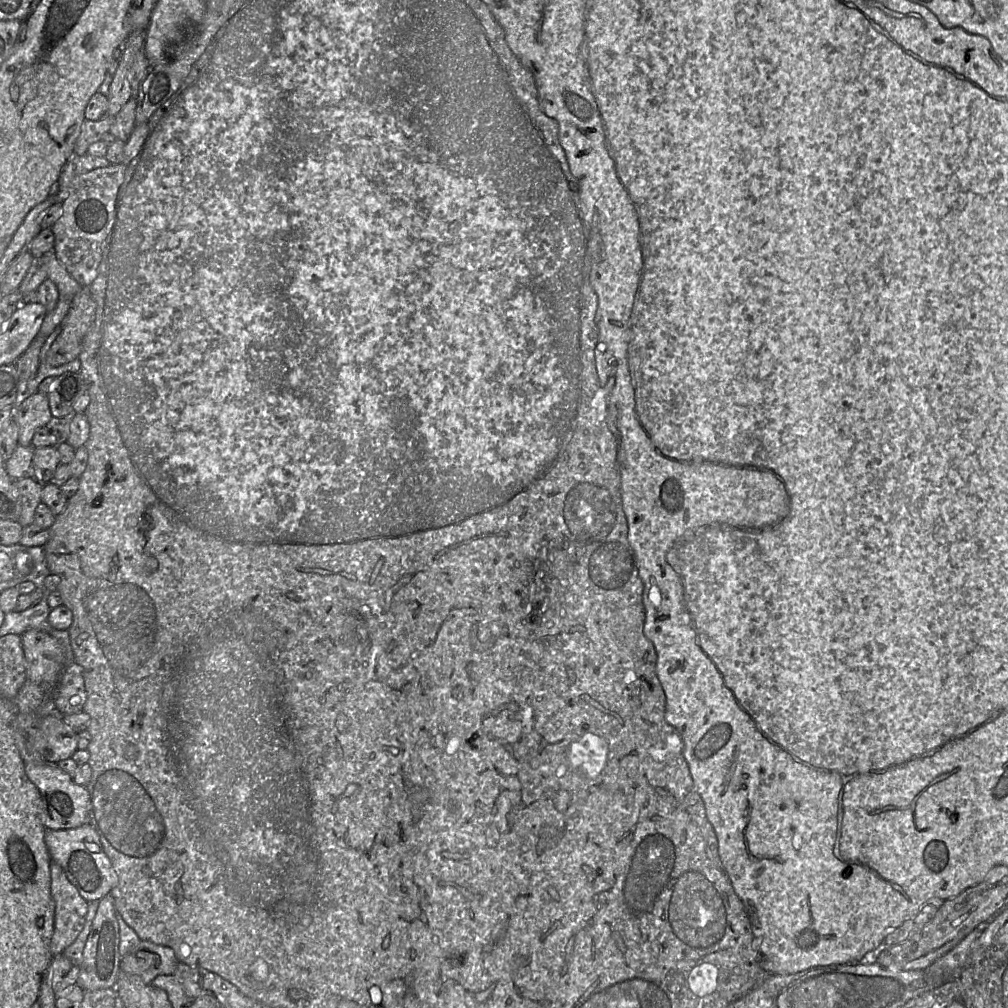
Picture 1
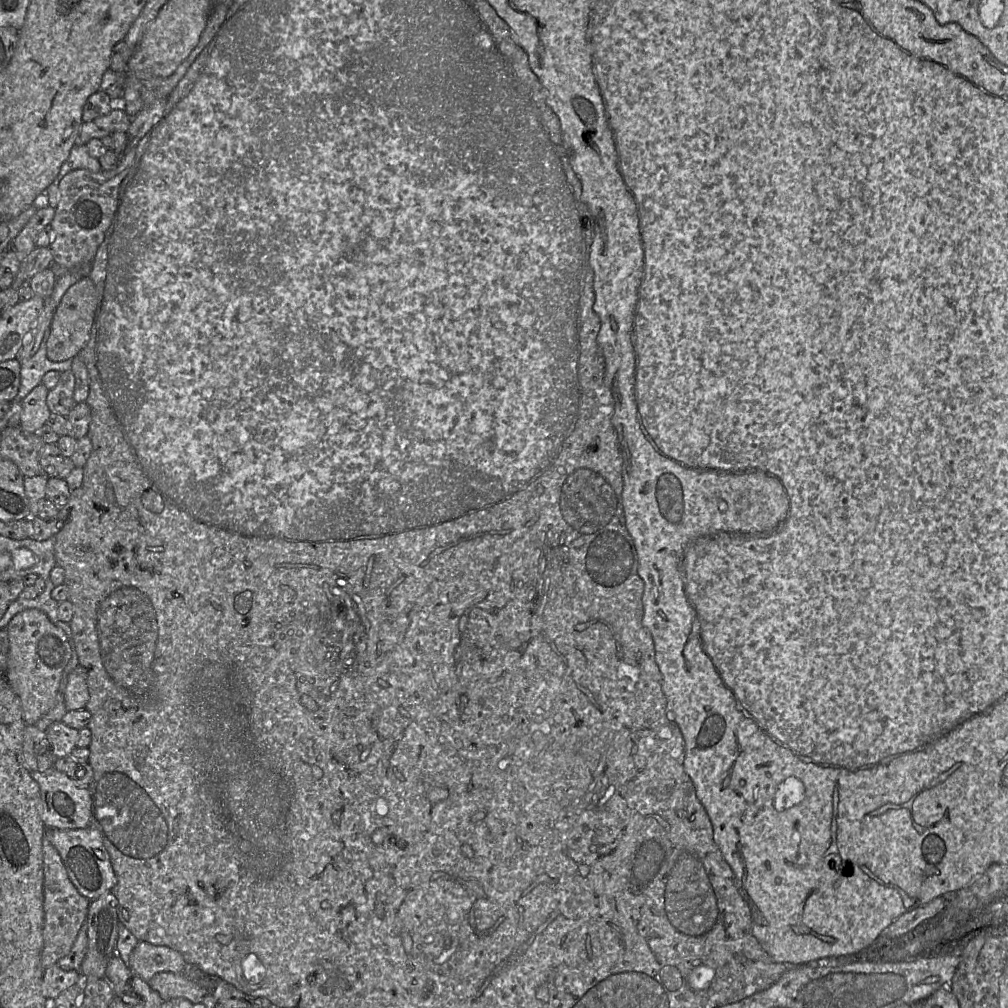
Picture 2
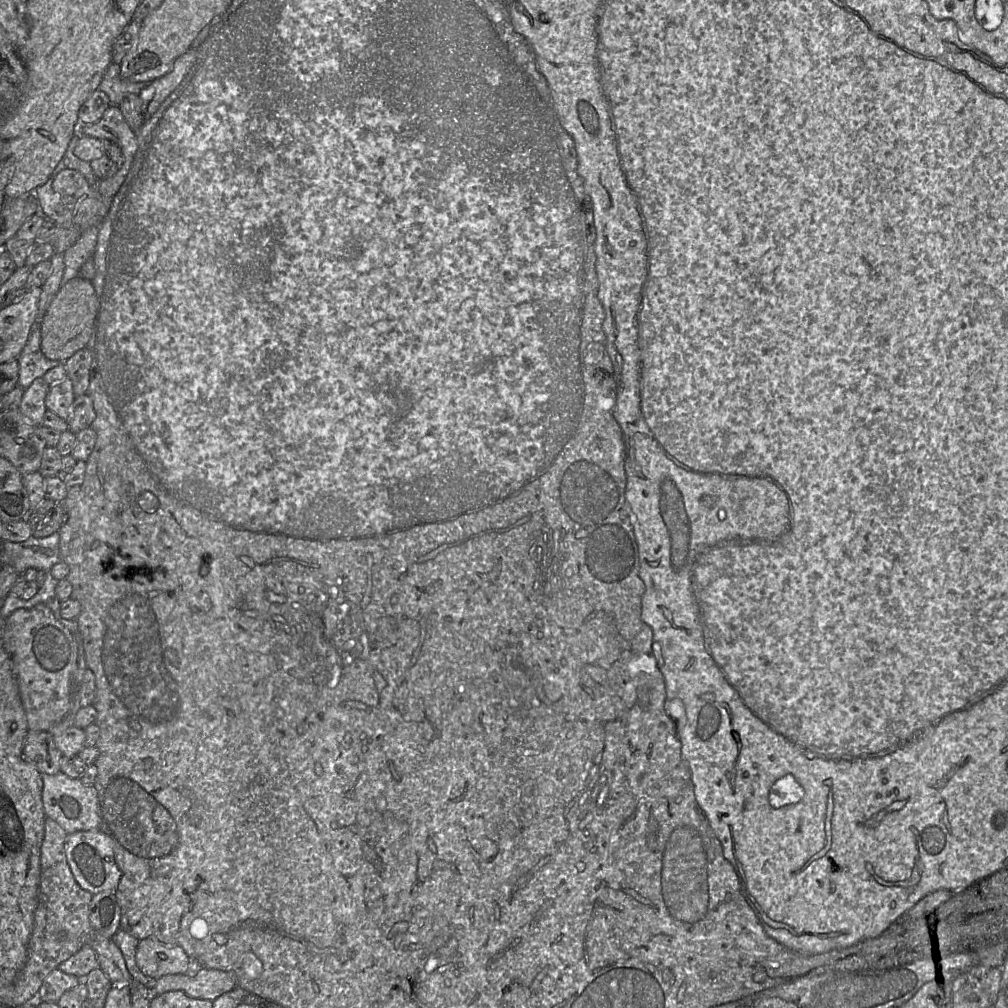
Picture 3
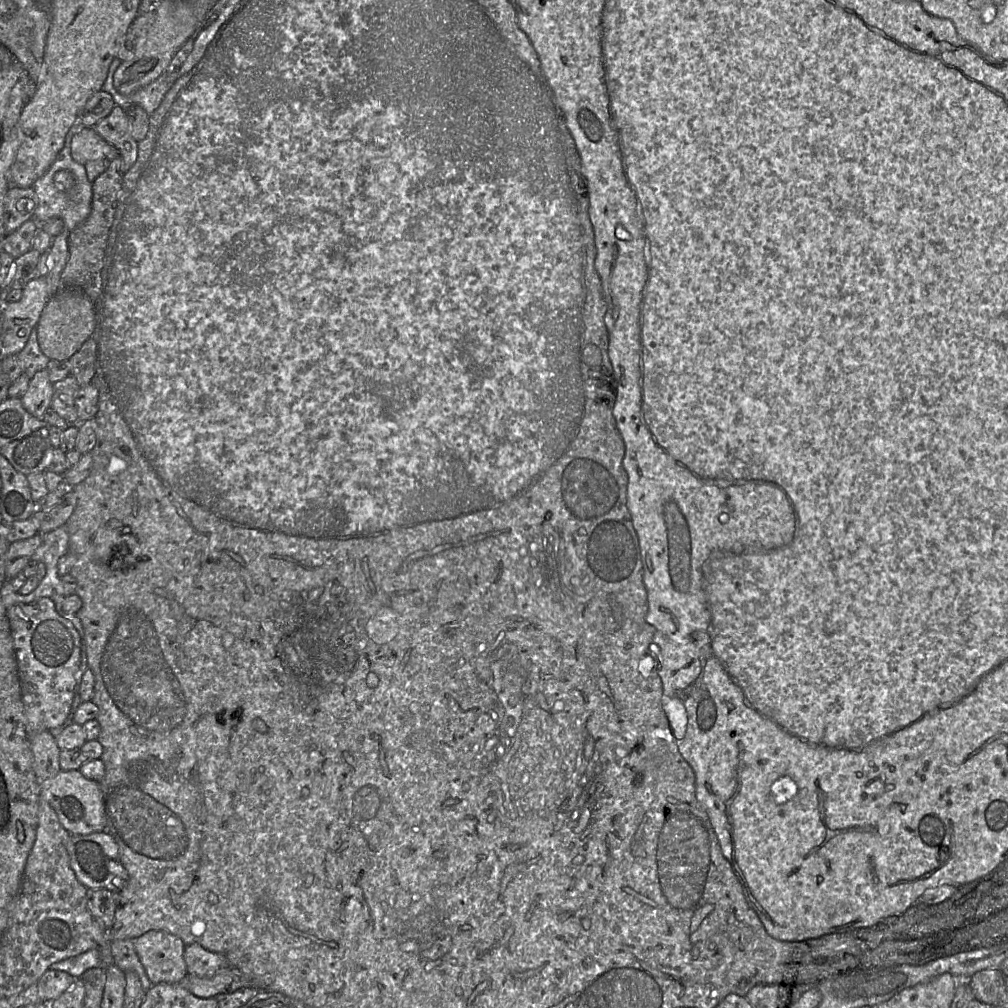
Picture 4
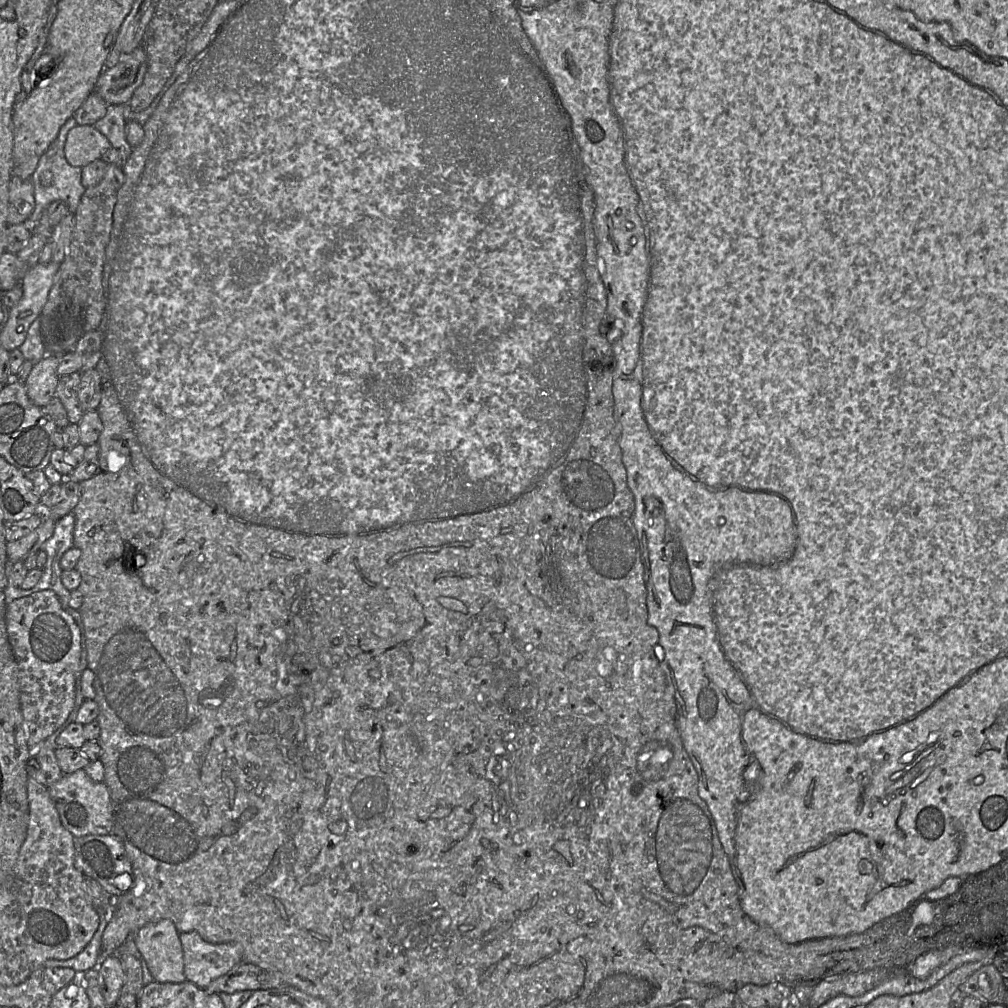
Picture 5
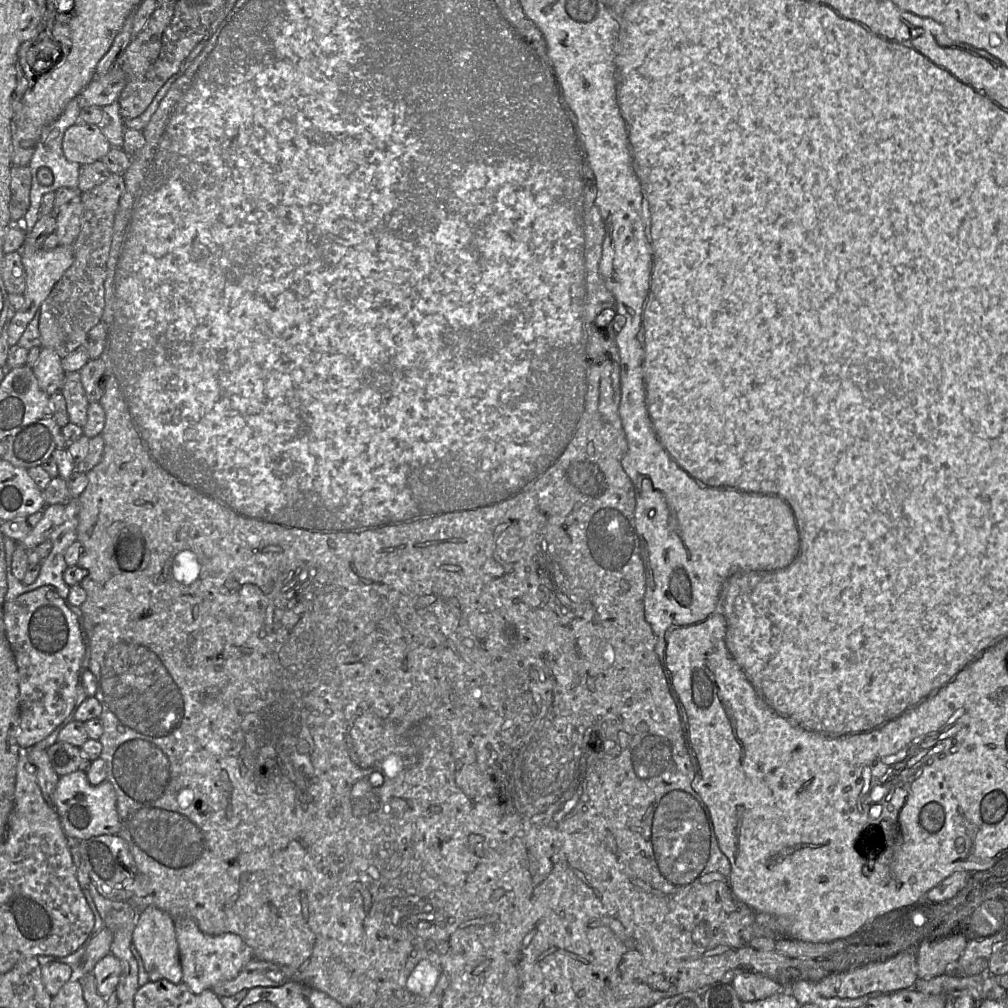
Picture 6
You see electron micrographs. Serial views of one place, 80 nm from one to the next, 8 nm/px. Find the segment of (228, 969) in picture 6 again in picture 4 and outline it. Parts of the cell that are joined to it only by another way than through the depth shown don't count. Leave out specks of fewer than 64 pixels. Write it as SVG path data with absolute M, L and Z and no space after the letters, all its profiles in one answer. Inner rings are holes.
M197 943L185 946L184 960L187 974L197 977L209 977L228 966L223 955L208 951Z

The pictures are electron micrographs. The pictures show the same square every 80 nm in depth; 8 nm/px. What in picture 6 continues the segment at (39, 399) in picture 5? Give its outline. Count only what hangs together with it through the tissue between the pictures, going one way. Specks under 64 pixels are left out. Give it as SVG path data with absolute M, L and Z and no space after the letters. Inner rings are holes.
M40 348L33 372L41 390L51 396L61 390L66 372L62 367L62 358L53 349Z

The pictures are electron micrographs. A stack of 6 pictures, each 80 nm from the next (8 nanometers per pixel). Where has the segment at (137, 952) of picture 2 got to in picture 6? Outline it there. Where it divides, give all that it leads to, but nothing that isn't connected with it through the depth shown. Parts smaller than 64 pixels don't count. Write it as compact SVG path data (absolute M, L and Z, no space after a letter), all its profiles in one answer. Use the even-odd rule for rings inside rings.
M151 906L140 912L132 935L132 943L142 957L150 981L165 979L172 983L182 982L183 975L175 924L170 915Z

